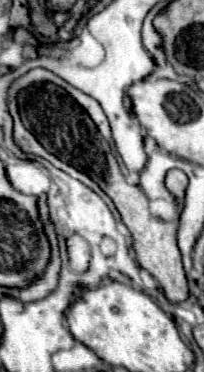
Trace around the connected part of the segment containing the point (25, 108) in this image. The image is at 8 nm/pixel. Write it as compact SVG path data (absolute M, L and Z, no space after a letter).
M46 83L44 87L34 85L30 89L24 89L18 95L18 105L24 127L36 135L42 147L52 155L56 155L60 161L86 173L114 201L124 225L132 235L132 251L136 255L136 261L158 281L158 287L162 289L164 297L170 303L186 301L188 283L182 269L182 257L176 245L178 225L174 221L166 223L160 219L148 219L146 195L142 193L140 187L126 183L124 175L120 173L118 161L114 159L108 143L102 139L102 135L98 133L94 121L86 115L86 111L82 111L82 107L78 107L78 103L70 95L66 95L66 91L50 83Z

